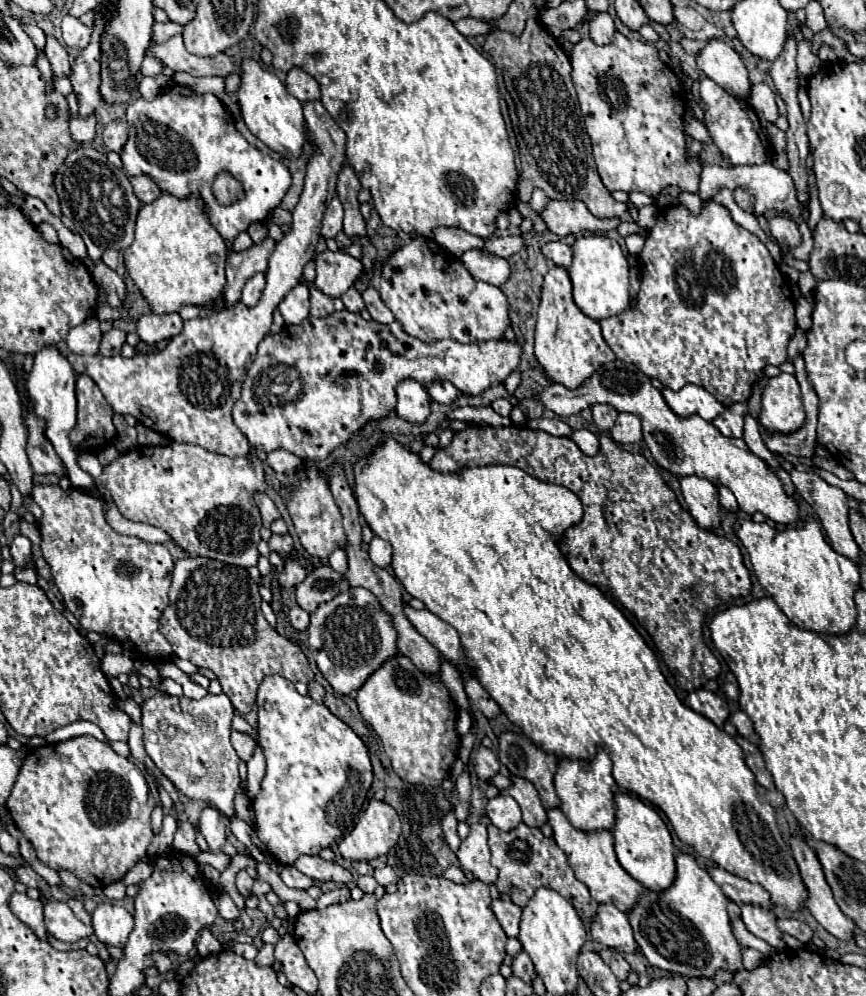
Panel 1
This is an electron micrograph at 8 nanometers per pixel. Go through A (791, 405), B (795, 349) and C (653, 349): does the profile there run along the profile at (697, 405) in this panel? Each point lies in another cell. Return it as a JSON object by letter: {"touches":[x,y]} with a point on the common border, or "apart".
{"A":"apart","B":"apart","C":{"touches":[697,385]}}

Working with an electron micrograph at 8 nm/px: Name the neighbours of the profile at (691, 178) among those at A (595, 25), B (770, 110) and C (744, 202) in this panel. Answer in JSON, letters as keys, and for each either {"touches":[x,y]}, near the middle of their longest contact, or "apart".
{"A":{"touches":[602,45]},"B":"apart","C":"apart"}

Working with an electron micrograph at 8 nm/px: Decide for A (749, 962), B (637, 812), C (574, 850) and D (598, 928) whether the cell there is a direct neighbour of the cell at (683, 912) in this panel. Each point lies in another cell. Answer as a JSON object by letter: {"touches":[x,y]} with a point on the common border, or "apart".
{"A":{"touches":[741,958]},"B":{"touches":[673,879]},"C":{"touches":[637,900]},"D":{"touches":[632,931]}}

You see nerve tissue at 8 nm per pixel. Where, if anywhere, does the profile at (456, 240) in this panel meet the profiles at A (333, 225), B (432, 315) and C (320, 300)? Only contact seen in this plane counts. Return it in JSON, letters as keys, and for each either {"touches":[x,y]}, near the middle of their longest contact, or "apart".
{"A":"apart","B":{"touches":[445,247]},"C":"apart"}

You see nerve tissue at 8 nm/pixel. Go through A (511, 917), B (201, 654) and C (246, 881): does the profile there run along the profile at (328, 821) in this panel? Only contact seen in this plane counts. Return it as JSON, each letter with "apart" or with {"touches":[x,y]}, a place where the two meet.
{"A":"apart","B":{"touches":[271,675]},"C":"apart"}

